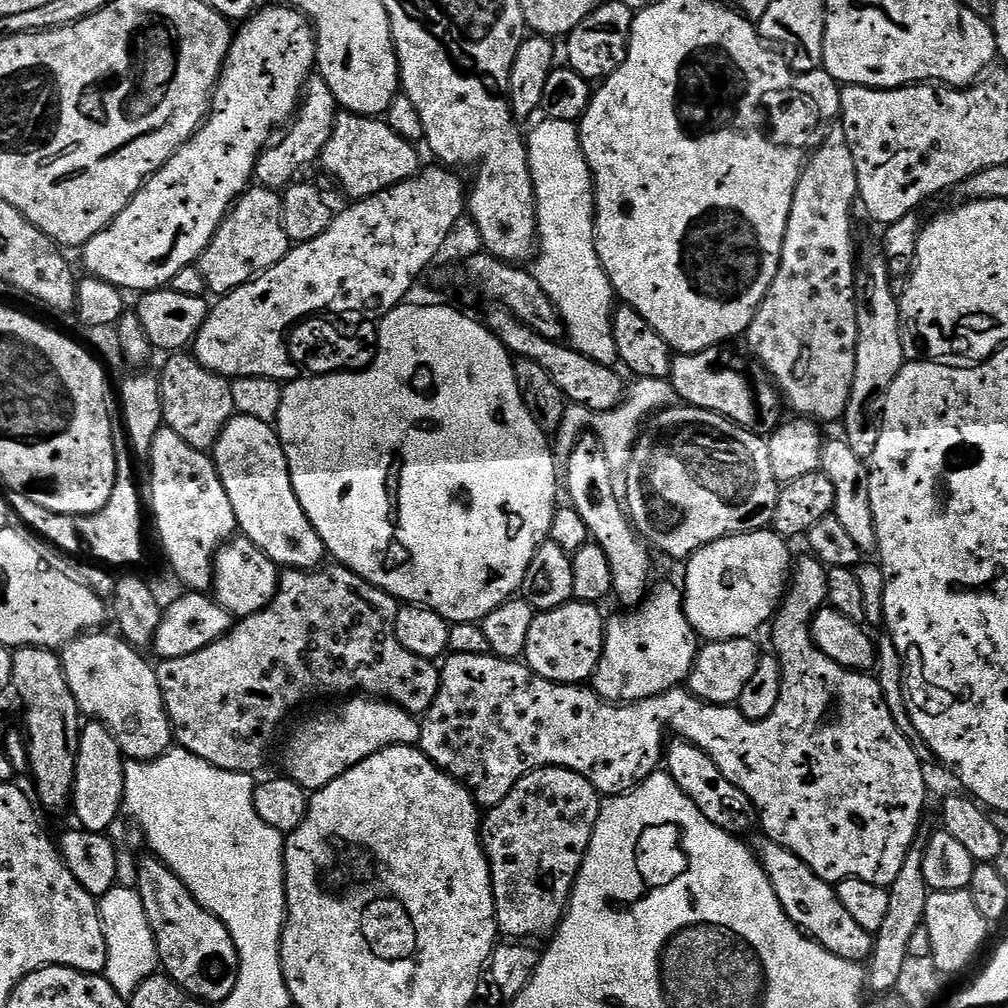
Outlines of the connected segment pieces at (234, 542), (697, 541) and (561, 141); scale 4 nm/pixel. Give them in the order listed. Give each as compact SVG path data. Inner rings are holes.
M233 538L221 546L212 566L212 587L214 598L234 618L258 614L274 597L280 585L278 565L254 542Z
M679 406L680 408L668 408L665 412L657 411L647 421L646 427L636 438L636 445L632 447L632 457L626 469L628 475L628 500L626 496L626 511L631 519L633 528L653 549L665 552L672 560L687 561L689 556L715 540L721 540L727 536L737 536L747 532L759 532L767 529L774 518L774 510L778 506L781 485L774 478L774 469L770 466L770 450L768 441L763 435L750 432L747 428L739 428L732 420L719 416L717 412L693 408L691 406Z
M547 118L541 119L541 121L541 124L532 133L527 133L526 136L528 165L530 166L530 174L534 182L534 194L536 195L536 234L538 237L538 251L531 261L530 271L534 278L538 278L538 286L542 286L542 290L546 290L550 302L554 304L560 317L564 319L567 343L574 350L578 350L581 354L590 357L592 360L612 362L612 360L615 361L617 359L616 347L614 346L614 330L612 329L612 313L614 311L614 303L612 304L612 300L614 301L614 293L610 278L598 258L598 250L596 249L596 190L592 187L592 171L586 162L586 154L582 150L580 130L576 124L571 124L570 122L549 120Z

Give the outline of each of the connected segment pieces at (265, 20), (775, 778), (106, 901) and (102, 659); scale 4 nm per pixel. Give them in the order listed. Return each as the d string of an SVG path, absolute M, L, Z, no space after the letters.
M263 8L253 12L235 29L224 65L220 67L220 77L212 89L212 103L204 123L154 175L144 181L122 214L82 245L83 271L87 275L102 278L102 282L110 282L128 294L155 292L171 285L178 270L199 261L233 204L248 191L256 160L269 147L272 131L283 129L295 117L305 87L316 68L316 33L311 19L295 8Z
M815 558L807 559L795 561L784 599L770 624L773 648L771 651L780 662L782 690L778 698L778 706L774 706L774 714L770 714L766 718L751 720L740 713L739 707L727 704L706 704L684 686L672 688L660 696L639 700L633 704L609 704L598 693L593 692L591 687L579 684L554 684L551 680L542 678L537 672L533 672L523 662L503 660L502 657L491 654L486 656L452 654L443 661L440 668L438 698L434 698L430 710L424 713L420 720L418 747L426 758L430 758L430 762L434 762L446 775L453 776L458 783L463 784L476 799L477 805L481 809L487 810L498 802L502 802L502 798L506 798L506 794L510 794L513 786L526 774L546 767L569 768L582 774L582 778L589 780L601 797L622 796L625 792L637 788L647 776L652 775L661 767L662 757L666 752L664 731L667 728L673 728L677 737L688 740L706 754L710 754L710 758L714 758L714 766L718 766L718 770L722 770L722 774L726 774L726 778L730 778L730 782L734 782L734 786L738 786L738 790L742 790L742 794L746 794L746 798L750 798L750 802L758 813L759 827L761 829L764 827L764 832L768 835L767 839L771 843L781 844L783 848L790 850L798 858L802 858L802 862L806 862L806 866L814 875L833 886L842 880L858 878L862 882L874 882L874 886L887 888L894 882L894 878L898 878L898 873L902 871L902 862L906 862L906 854L910 850L910 846L917 843L918 840L916 831L920 828L920 819L924 816L924 803L928 800L928 784L924 781L926 768L920 763L918 754L914 754L910 742L906 742L902 730L898 730L898 726L890 714L890 706L886 706L886 698L879 679L866 672L852 672L849 668L838 666L838 662L826 658L826 654L822 654L822 650L818 650L812 637L812 619L828 602L828 591L826 590L828 569Z
M125 859L122 884L128 888L123 886L111 888L98 902L107 940L107 966L104 977L114 986L119 996L127 1000L132 998L136 988L146 977L155 975L160 964L156 936L146 918L145 904L135 889L138 868L139 865L135 859Z
M104 631L81 634L64 645L62 663L70 694L85 717L95 718L114 734L129 761L156 760L174 744L156 669L127 640Z

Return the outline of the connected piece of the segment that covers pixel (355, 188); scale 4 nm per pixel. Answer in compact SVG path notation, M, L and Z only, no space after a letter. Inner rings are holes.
M341 111L334 122L334 134L330 134L330 142L326 142L326 150L318 164L340 183L346 195L352 196L348 198L358 201L408 180L421 171L422 163L416 151L417 145L394 134L383 119Z

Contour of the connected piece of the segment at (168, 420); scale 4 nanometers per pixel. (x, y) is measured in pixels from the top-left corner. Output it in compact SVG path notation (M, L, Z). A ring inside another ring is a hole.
M172 354L165 360L168 361L164 364L164 373L158 376L165 425L174 430L182 442L190 442L194 450L208 452L218 442L225 426L237 415L232 380L206 370L192 354Z

